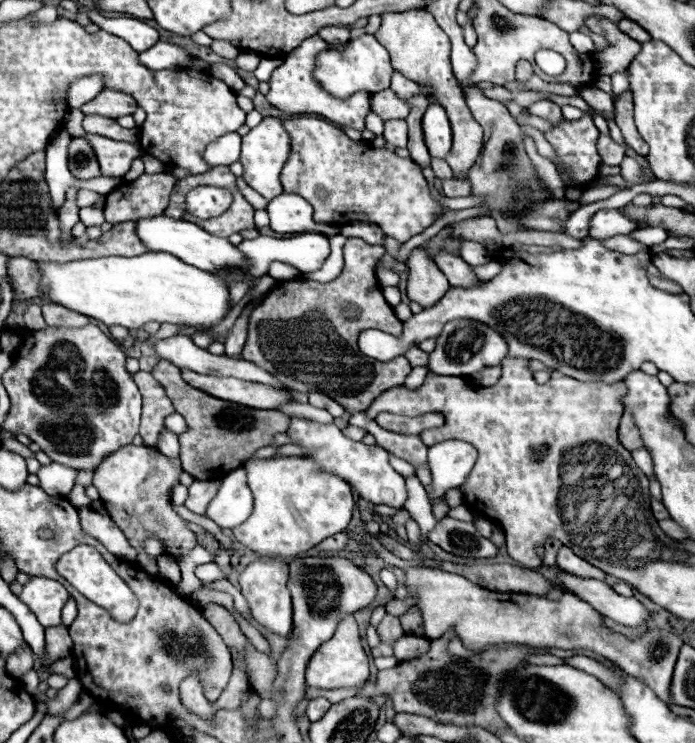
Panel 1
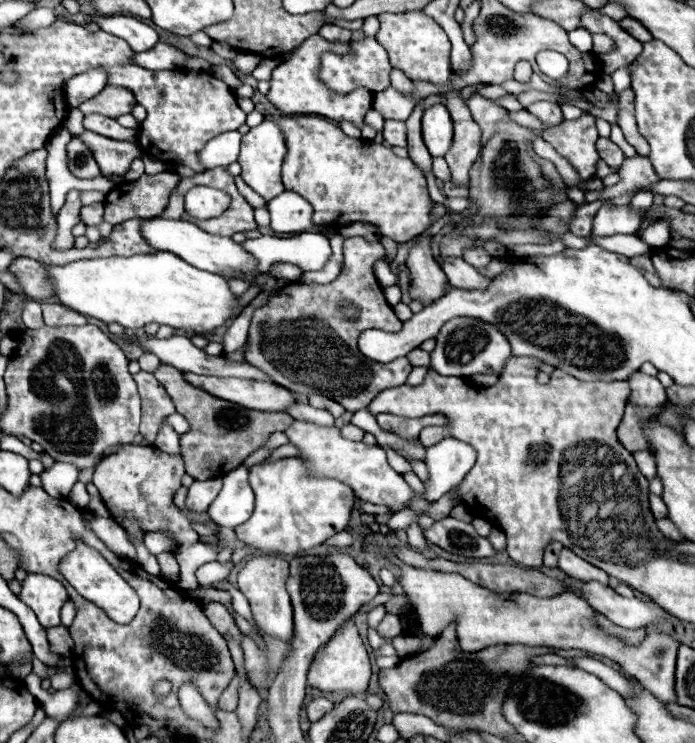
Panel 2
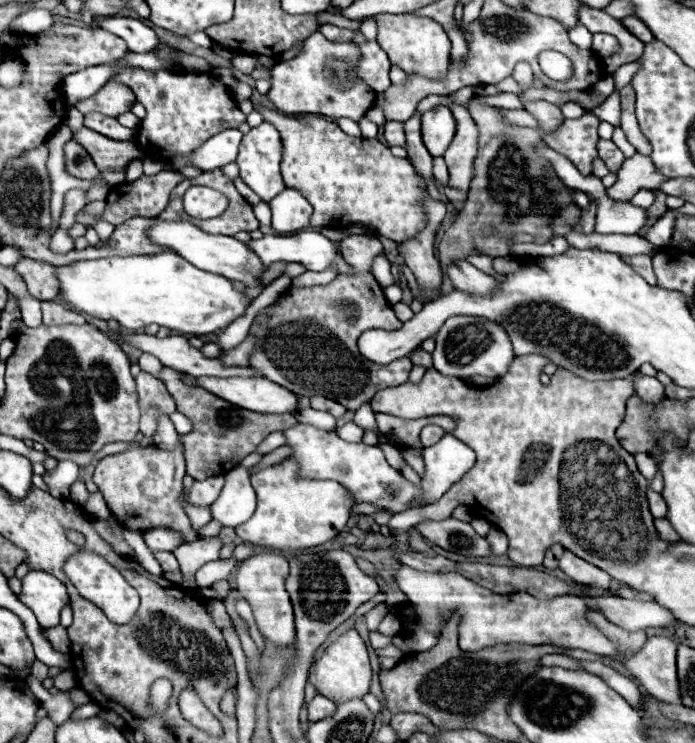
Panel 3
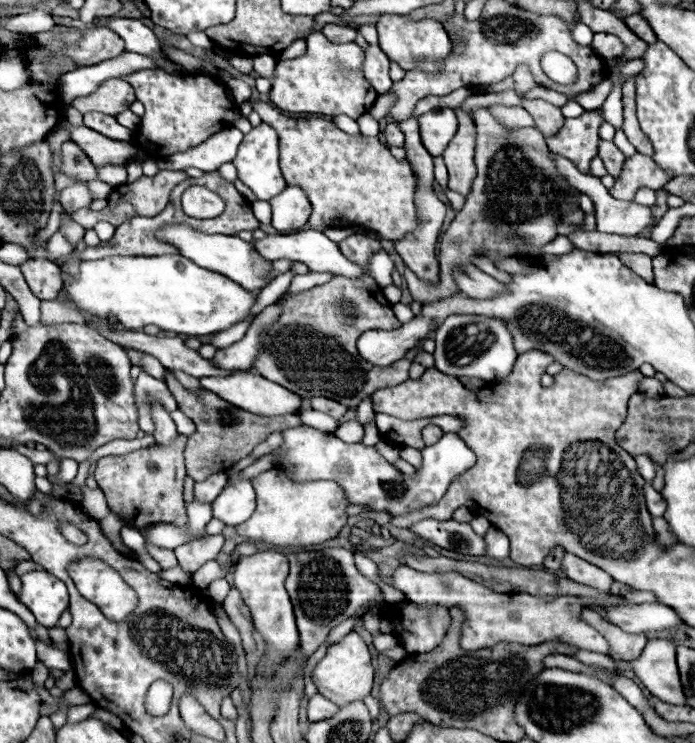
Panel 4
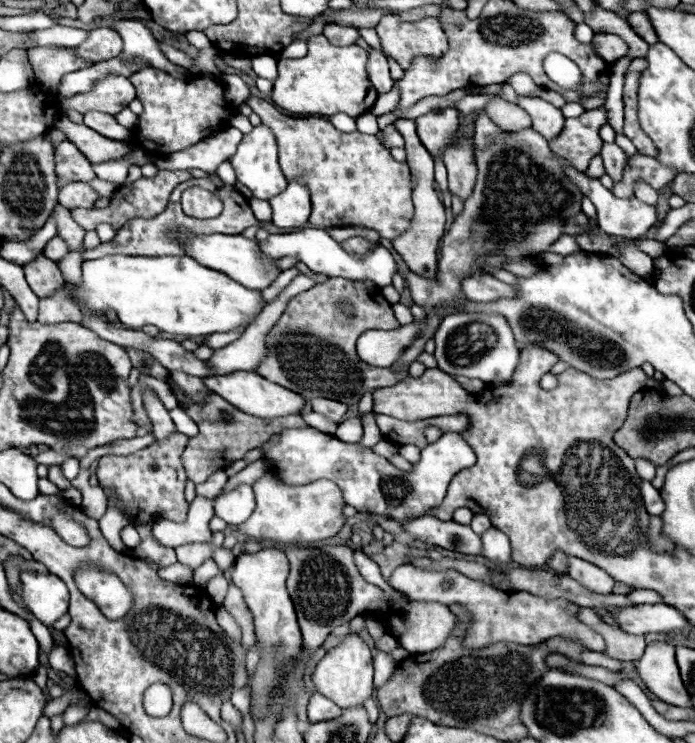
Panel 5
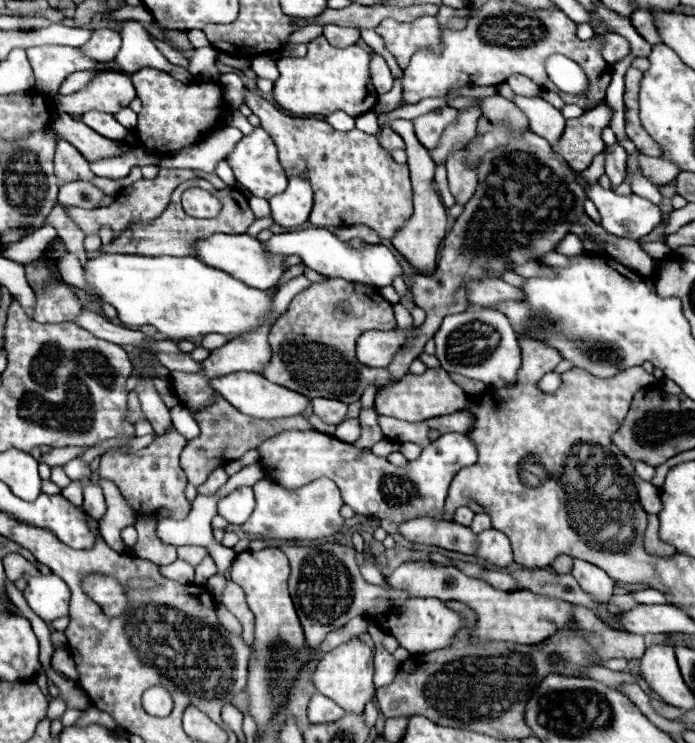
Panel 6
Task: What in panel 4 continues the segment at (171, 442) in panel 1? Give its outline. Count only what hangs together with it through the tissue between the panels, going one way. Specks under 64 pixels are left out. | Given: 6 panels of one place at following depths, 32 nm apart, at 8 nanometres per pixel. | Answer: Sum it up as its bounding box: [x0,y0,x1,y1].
[150,402,178,444]

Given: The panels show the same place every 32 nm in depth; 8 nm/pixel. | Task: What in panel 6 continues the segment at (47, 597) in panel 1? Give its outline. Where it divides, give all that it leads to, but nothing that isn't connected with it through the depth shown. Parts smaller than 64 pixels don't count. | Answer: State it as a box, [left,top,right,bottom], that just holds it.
[24,576,70,624]

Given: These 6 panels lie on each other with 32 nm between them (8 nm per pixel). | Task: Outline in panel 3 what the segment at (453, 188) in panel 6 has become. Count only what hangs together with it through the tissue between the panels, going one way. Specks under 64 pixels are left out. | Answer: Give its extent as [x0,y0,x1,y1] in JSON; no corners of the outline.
[444,104,478,192]

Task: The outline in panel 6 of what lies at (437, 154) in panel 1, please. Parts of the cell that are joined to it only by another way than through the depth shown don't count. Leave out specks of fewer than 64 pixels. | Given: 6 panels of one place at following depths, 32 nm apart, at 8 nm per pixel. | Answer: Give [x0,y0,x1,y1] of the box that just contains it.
[412,108,456,148]

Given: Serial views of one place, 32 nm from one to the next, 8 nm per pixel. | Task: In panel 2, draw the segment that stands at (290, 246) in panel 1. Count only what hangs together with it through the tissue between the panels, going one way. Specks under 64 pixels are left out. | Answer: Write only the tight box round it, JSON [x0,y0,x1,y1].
[242,232,332,272]

